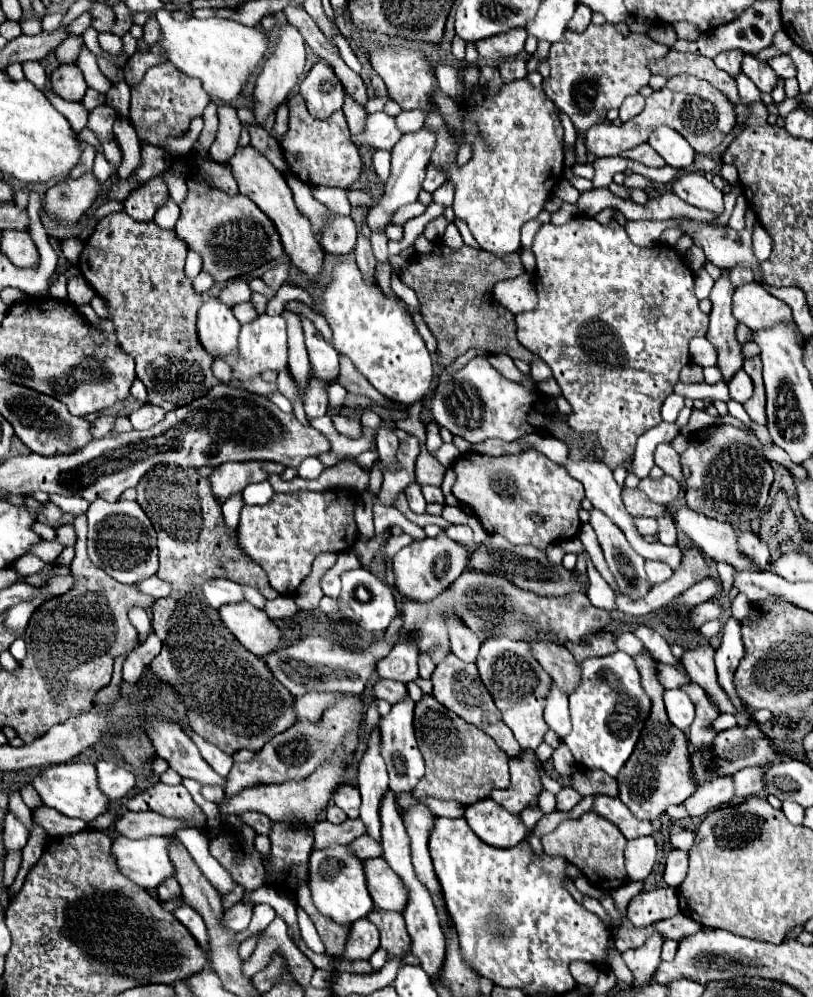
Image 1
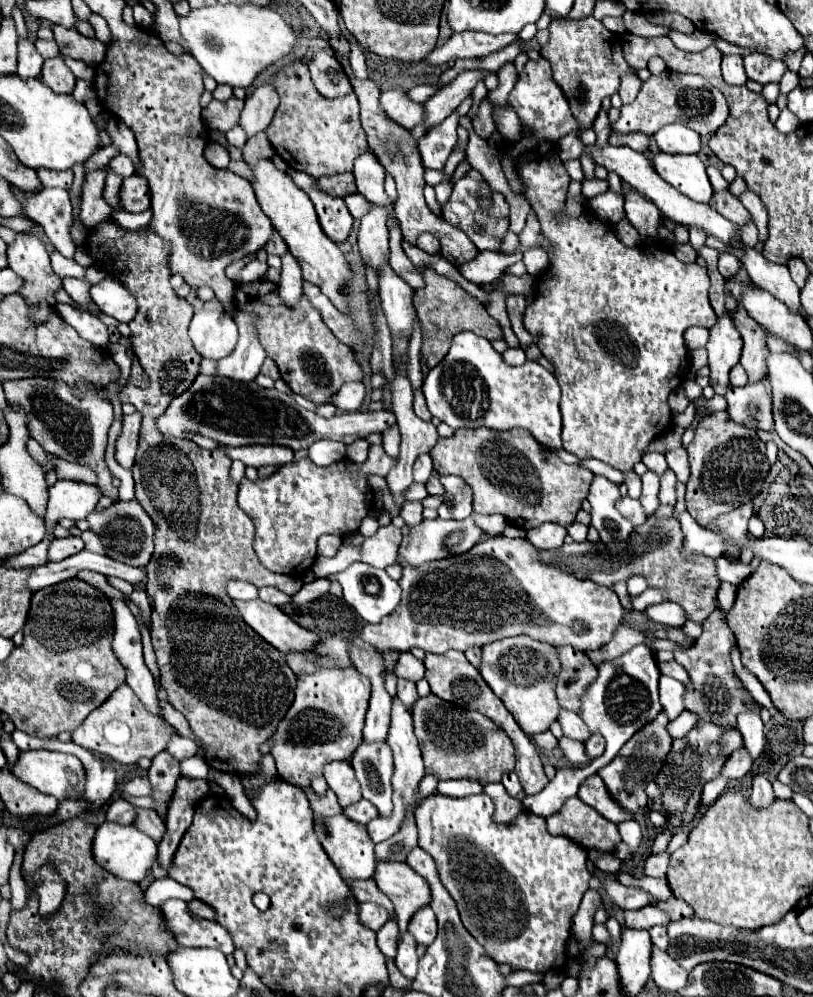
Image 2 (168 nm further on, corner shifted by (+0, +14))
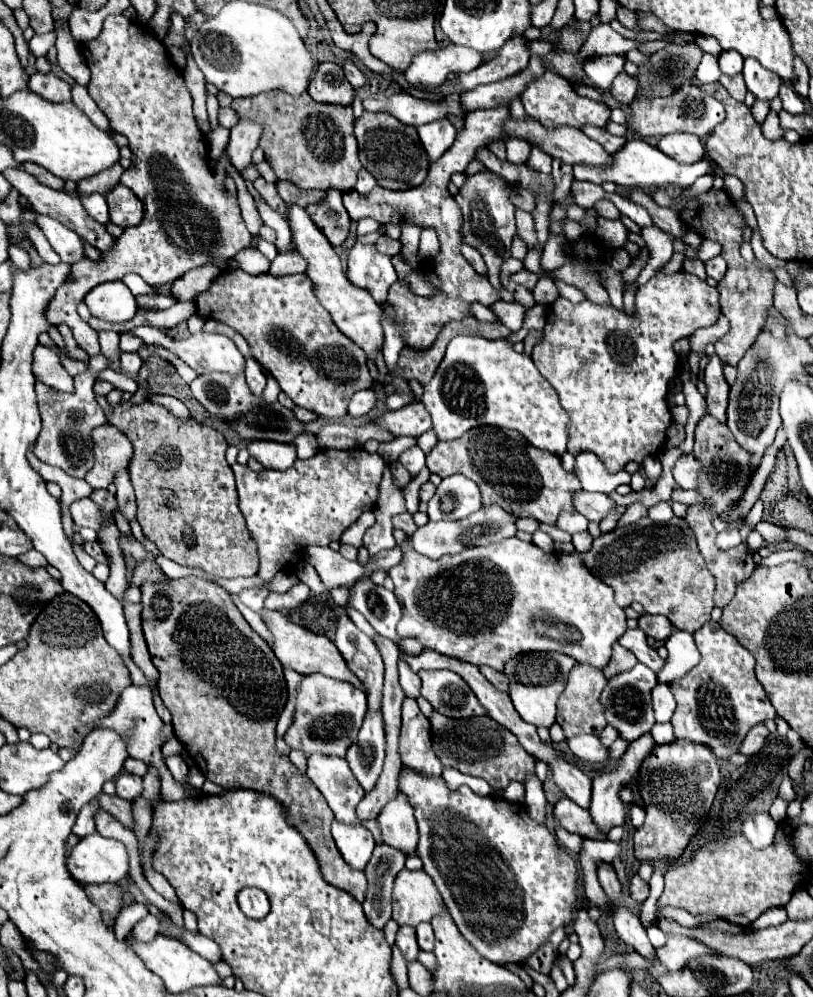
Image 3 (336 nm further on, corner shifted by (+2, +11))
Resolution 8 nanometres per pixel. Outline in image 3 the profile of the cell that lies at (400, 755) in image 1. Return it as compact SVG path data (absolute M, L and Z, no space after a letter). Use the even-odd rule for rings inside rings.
M398 791L394 799L386 803L382 813L378 815L378 827L382 831L382 841L398 847L400 851L412 855L418 843L418 827L414 819L414 809L408 797Z

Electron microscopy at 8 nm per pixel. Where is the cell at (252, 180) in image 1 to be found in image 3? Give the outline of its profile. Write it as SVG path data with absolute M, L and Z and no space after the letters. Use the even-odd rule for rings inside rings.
M296 203L288 205L288 225L292 229L292 239L294 239L296 251L308 263L306 275L314 283L314 291L316 291L318 301L332 315L336 327L344 335L348 335L358 347L362 347L370 359L374 359L376 351L382 347L382 341L384 341L384 333L380 327L380 305L372 299L372 295L368 295L368 291L348 283L348 277L346 277L342 263L340 263L340 257L336 255L336 251L332 249L328 239L322 235L322 231L314 225L314 221L310 219L310 215L306 213L304 207L300 207Z

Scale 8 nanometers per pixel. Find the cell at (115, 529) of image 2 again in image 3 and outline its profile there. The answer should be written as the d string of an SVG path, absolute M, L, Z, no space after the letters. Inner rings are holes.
M120 533L120 549L134 561L142 561L148 555L148 549L132 533Z

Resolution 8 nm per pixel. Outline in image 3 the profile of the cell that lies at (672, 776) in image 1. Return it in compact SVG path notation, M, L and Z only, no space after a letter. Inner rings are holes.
M644 733L640 739L632 741L626 749L626 753L620 757L616 769L612 771L606 771L606 773L598 773L594 777L594 785L592 785L592 807L590 807L590 815L596 819L596 825L602 829L602 831L608 831L616 825L624 825L626 823L626 817L630 813L630 807L620 799L620 789L626 787L628 783L632 783L636 777L638 777L638 771L644 763L646 757L650 757L652 749L656 747L656 741L652 739L650 733Z

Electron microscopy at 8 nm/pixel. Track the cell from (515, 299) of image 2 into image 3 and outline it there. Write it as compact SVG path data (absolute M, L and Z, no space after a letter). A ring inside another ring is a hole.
M488 169L482 173L470 175L466 183L460 187L458 195L454 197L458 207L462 209L462 229L460 237L462 243L474 247L486 261L488 267L488 281L492 287L500 293L502 301L514 301L514 295L500 283L500 265L510 257L510 243L516 235L516 223L514 223L514 205L510 203L510 185L498 179L498 175L492 175Z

